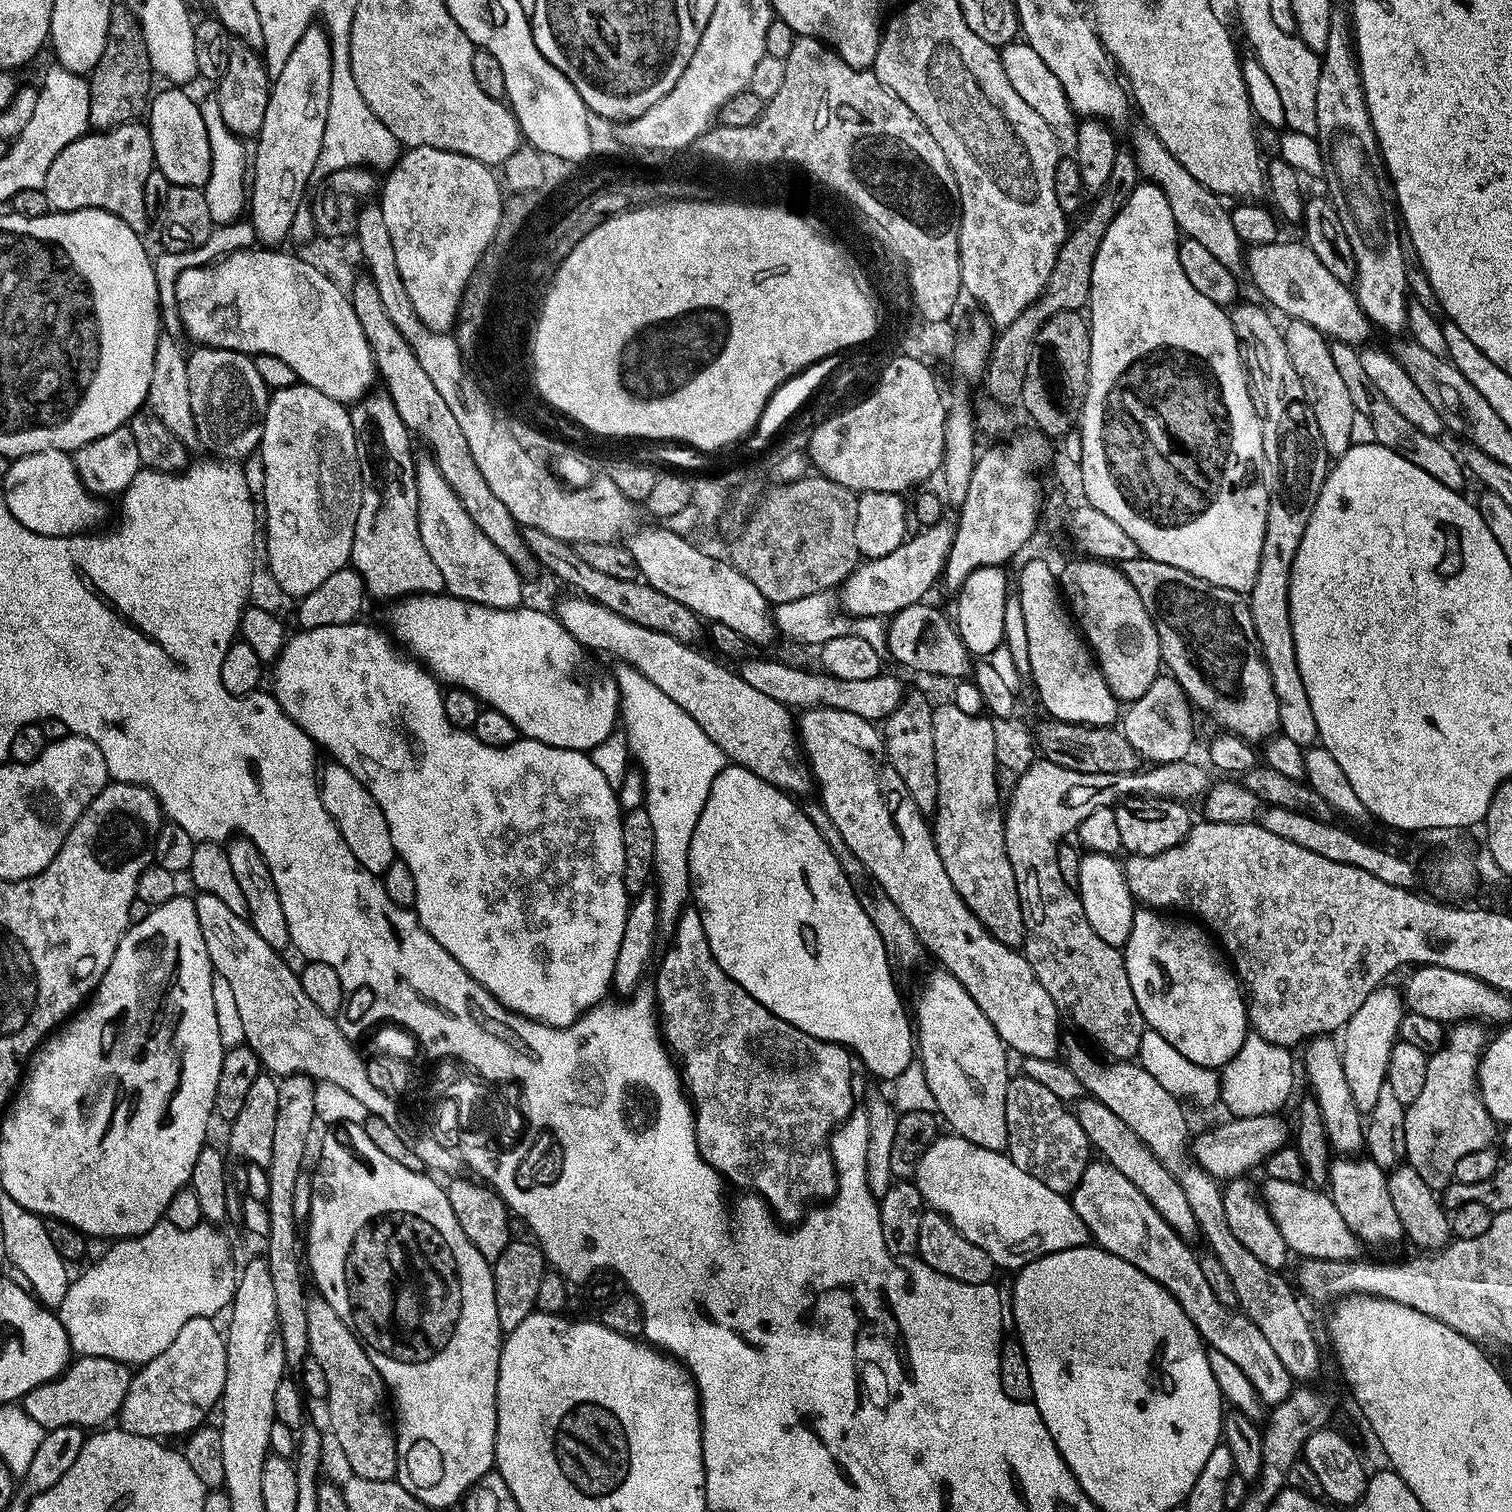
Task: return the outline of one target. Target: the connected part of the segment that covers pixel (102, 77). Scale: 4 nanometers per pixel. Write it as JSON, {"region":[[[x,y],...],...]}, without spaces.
{"region":[[[127,6],[113,7],[106,54],[102,54],[102,62],[98,62],[88,80],[91,127],[96,132],[113,132],[116,128],[137,123],[149,111],[154,96],[152,80],[150,50],[146,50],[146,38],[138,18]]]}

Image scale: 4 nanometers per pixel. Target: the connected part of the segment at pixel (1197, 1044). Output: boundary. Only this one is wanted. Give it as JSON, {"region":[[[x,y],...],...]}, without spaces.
{"region":[[[1156,910],[1137,911],[1130,942],[1123,949],[1130,986],[1134,986],[1134,998],[1138,998],[1138,1010],[1142,1010],[1145,1025],[1162,1034],[1182,1058],[1190,1058],[1190,1062],[1203,1068],[1222,1070],[1236,1057],[1238,1050],[1242,1050],[1250,1035],[1248,1006],[1242,985],[1225,957],[1216,956],[1217,949],[1209,933],[1199,923],[1183,924],[1164,916],[1167,915]]]}

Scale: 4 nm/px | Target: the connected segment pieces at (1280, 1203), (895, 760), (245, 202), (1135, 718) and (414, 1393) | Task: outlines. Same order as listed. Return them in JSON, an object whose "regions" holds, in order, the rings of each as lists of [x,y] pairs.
{"regions":[[[[1269,1179],[1265,1188],[1262,1188],[1262,1199],[1268,1206],[1268,1213],[1274,1218],[1278,1230],[1282,1230],[1282,1238],[1286,1238],[1289,1249],[1296,1252],[1304,1260],[1333,1260],[1334,1262],[1356,1262],[1361,1259],[1360,1249],[1362,1243],[1358,1236],[1355,1236],[1342,1214],[1338,1212],[1331,1195],[1315,1192],[1304,1184],[1291,1184]]],[[[912,690],[894,710],[892,716],[882,724],[884,745],[888,751],[894,770],[898,770],[898,778],[906,782],[906,790],[910,790],[910,798],[918,806],[925,818],[935,817],[938,806],[938,766],[934,750],[934,709],[919,690]]],[[[208,98],[200,104],[202,118],[206,122],[206,130],[210,134],[210,158],[212,169],[210,170],[210,182],[204,187],[206,203],[210,206],[212,221],[217,226],[237,223],[240,216],[245,215],[250,204],[250,152],[244,149],[245,141],[236,136],[226,126],[222,119],[222,106],[215,98]]],[[[1162,674],[1154,686],[1146,690],[1142,699],[1135,700],[1123,713],[1122,731],[1141,761],[1152,766],[1178,764],[1191,757],[1188,755],[1196,744],[1196,724],[1192,721],[1192,712],[1194,705],[1180,683],[1171,674]]],[[[342,1124],[326,1132],[328,1133],[324,1136],[324,1145],[320,1148],[320,1165],[314,1168],[312,1177],[314,1206],[306,1225],[307,1267],[308,1264],[312,1267],[312,1276],[320,1287],[319,1295],[334,1308],[342,1322],[364,1344],[374,1369],[378,1370],[384,1379],[391,1403],[396,1403],[394,1429],[399,1452],[398,1482],[430,1510],[452,1508],[455,1504],[457,1507],[471,1488],[496,1467],[498,1378],[500,1355],[504,1349],[506,1333],[498,1322],[498,1298],[492,1273],[493,1265],[486,1258],[482,1258],[482,1254],[474,1250],[474,1242],[470,1242],[470,1238],[462,1234],[462,1226],[458,1226],[458,1218],[454,1218],[454,1209],[450,1206],[447,1191],[443,1187],[439,1188],[431,1180],[431,1175],[406,1170],[406,1166],[398,1166],[394,1158],[386,1158],[386,1154],[382,1154],[382,1150],[378,1150],[378,1146],[370,1142],[370,1134],[366,1134],[363,1124]]]]}

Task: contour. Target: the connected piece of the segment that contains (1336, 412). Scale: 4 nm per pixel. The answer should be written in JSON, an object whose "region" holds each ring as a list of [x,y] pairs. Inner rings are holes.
{"region":[[[1293,320],[1287,326],[1289,328],[1283,329],[1286,350],[1290,354],[1290,362],[1294,362],[1294,370],[1298,370],[1298,378],[1302,378],[1306,398],[1314,410],[1314,418],[1318,418],[1318,430],[1322,430],[1322,442],[1329,457],[1345,456],[1353,448],[1351,435],[1357,411],[1354,401],[1350,398],[1348,387],[1338,371],[1338,365],[1334,362],[1332,344],[1328,337],[1314,330],[1314,326],[1306,326],[1306,322]]]}

